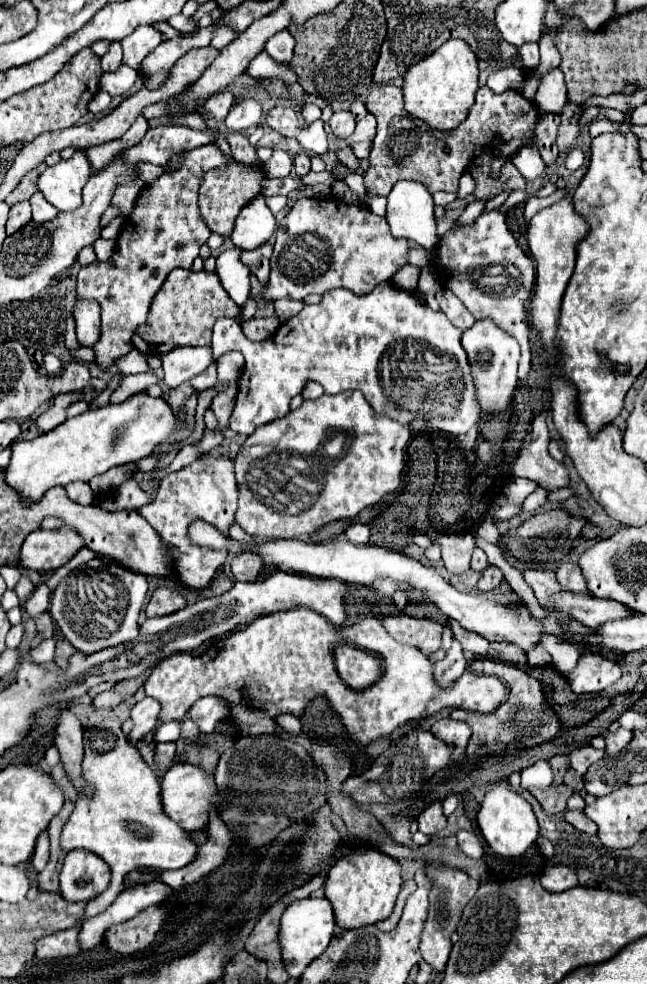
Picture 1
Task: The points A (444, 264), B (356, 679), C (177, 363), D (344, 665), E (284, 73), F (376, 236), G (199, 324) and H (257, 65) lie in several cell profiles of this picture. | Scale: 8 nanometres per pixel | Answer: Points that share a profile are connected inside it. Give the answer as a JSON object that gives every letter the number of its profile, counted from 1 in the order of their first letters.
{"A":1,"B":2,"C":3,"D":2,"E":4,"F":5,"G":6,"H":4}

